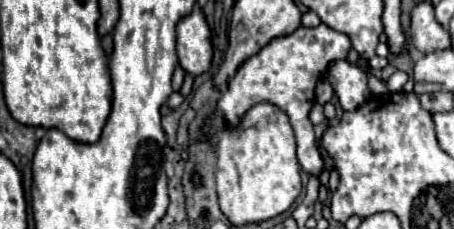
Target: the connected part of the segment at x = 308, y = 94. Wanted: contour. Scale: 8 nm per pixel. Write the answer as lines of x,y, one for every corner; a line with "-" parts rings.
321,24
319,28
297,28
293,34
271,40
261,52
247,58
237,74
229,80
227,90
217,102
217,112
213,118
205,120
205,130
211,136
219,136
221,120
229,122
231,126
237,126
239,118
255,104
259,102
271,102
277,104
281,110
287,112
295,138
297,138
297,158
305,172
319,176
323,170
323,158
319,154
319,148
315,144
315,132
313,124
309,120
309,110
315,100
315,84
317,78
327,70
327,66
335,60
347,58
347,52
351,48
351,42
347,34
341,34
337,30
329,30
329,26

